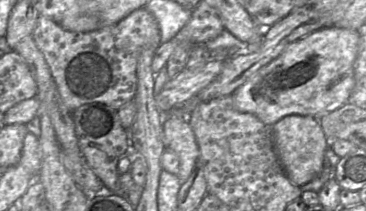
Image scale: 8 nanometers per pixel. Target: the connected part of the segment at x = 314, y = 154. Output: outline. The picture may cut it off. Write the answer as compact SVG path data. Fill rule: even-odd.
M301 115L285 116L272 126L272 138L283 170L294 185L301 187L321 173L328 145L318 118Z

